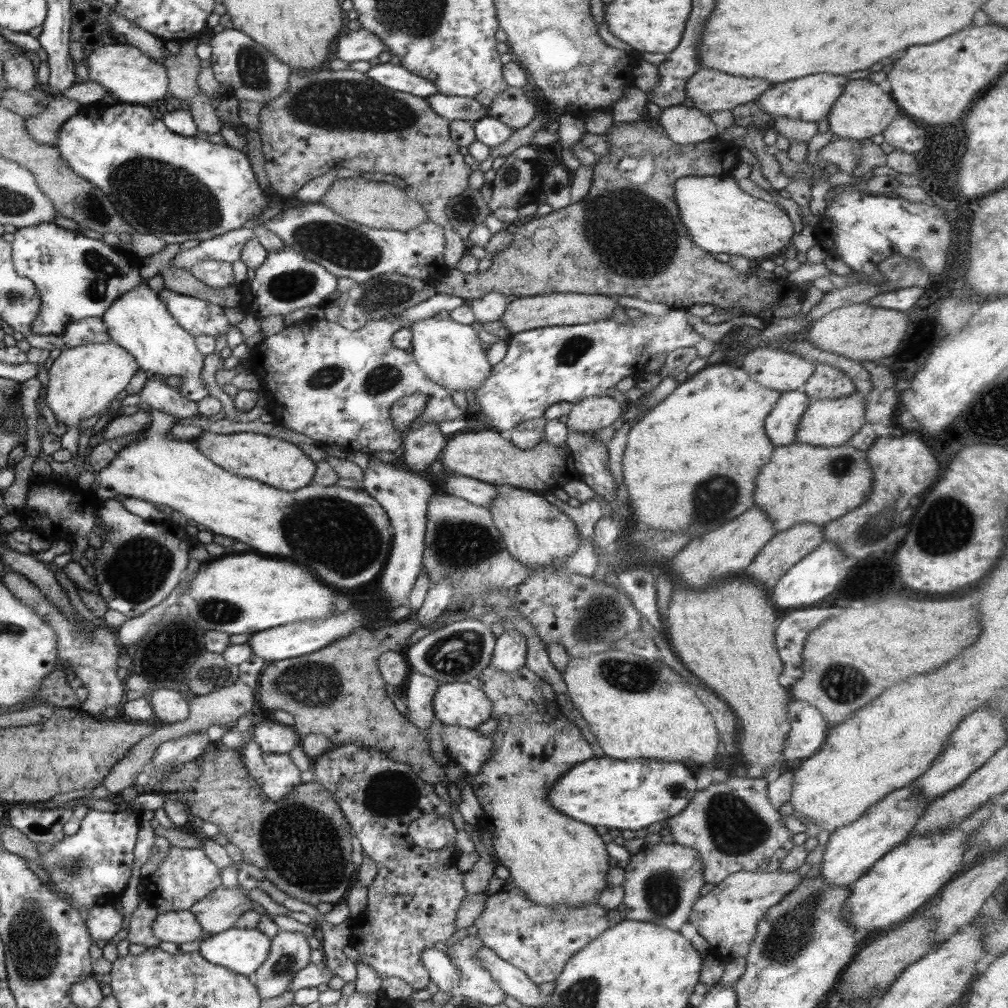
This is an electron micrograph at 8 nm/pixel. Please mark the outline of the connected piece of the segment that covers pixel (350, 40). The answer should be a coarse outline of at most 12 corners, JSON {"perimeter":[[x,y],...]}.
{"perimeter":[[366,30],[336,38],[332,56],[344,62],[372,60],[387,46]]}

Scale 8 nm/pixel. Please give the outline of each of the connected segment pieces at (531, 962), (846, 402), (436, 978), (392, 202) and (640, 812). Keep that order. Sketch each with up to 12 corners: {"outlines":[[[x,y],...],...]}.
{"outlines":[[[488,895],[477,937],[534,984],[624,922],[617,909]],[[865,395],[814,399],[796,443],[843,446],[865,423]],[[425,949],[420,962],[440,992],[456,993],[460,976],[450,956]],[[336,178],[319,202],[345,219],[408,232],[429,221],[413,194]],[[592,758],[547,801],[580,823],[636,831],[698,791],[684,762]]]}

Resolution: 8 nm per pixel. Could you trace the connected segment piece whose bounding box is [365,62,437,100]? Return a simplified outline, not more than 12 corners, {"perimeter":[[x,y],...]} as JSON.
{"perimeter":[[390,62],[365,73],[386,88],[424,100],[437,93],[429,80]]}

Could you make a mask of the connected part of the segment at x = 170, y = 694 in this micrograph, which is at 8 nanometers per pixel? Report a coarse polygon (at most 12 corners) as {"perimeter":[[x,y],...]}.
{"perimeter":[[160,688],[147,695],[165,723],[189,717],[189,699],[180,690]]}

